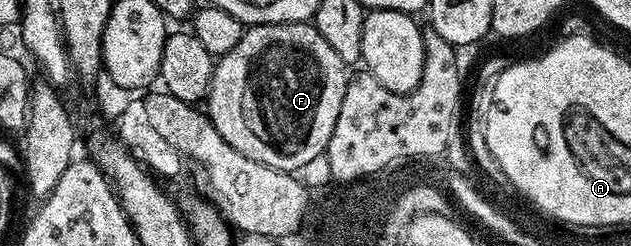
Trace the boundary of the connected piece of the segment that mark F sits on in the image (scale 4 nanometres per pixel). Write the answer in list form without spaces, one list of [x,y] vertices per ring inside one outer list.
[[[302,21],[253,25],[244,28],[233,51],[215,61],[211,87],[205,98],[205,113],[213,127],[221,131],[221,139],[225,139],[229,147],[241,151],[241,155],[274,169],[301,171],[309,159],[317,159],[317,155],[326,153],[348,80],[348,65],[325,39],[321,39],[314,24]]]

